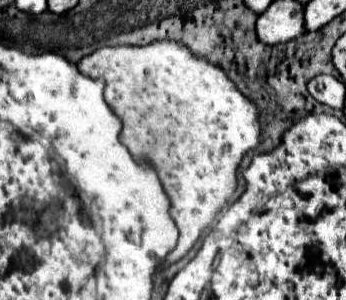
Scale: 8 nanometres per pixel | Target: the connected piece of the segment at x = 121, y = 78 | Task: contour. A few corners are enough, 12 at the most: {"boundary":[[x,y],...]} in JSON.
{"boundary":[[174,41],[80,61],[170,197],[184,257],[260,143],[258,107]]}

